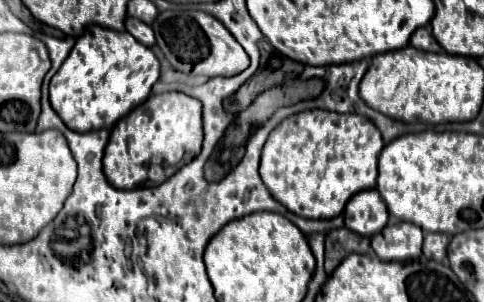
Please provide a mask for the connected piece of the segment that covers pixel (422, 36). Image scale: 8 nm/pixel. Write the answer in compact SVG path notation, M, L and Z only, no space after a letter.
M419 28L413 36L411 36L411 46L425 50L425 52L441 52L441 44L437 44L437 40L433 38L433 34L429 32L429 28Z

